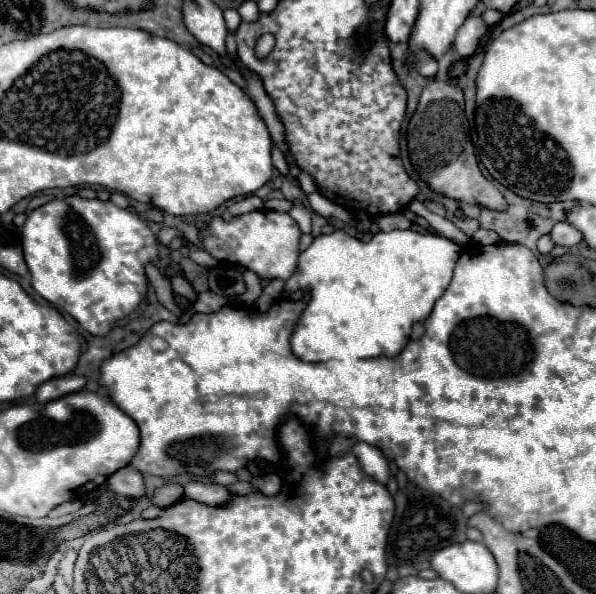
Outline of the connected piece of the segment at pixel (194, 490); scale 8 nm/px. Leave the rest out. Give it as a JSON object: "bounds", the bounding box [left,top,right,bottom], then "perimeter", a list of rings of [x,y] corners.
{"bounds":[185,482,233,506],"perimeter":[[[189,482],[185,486],[185,498],[197,500],[207,506],[225,506],[225,504],[229,504],[229,500],[233,500],[233,492],[219,484]]]}

